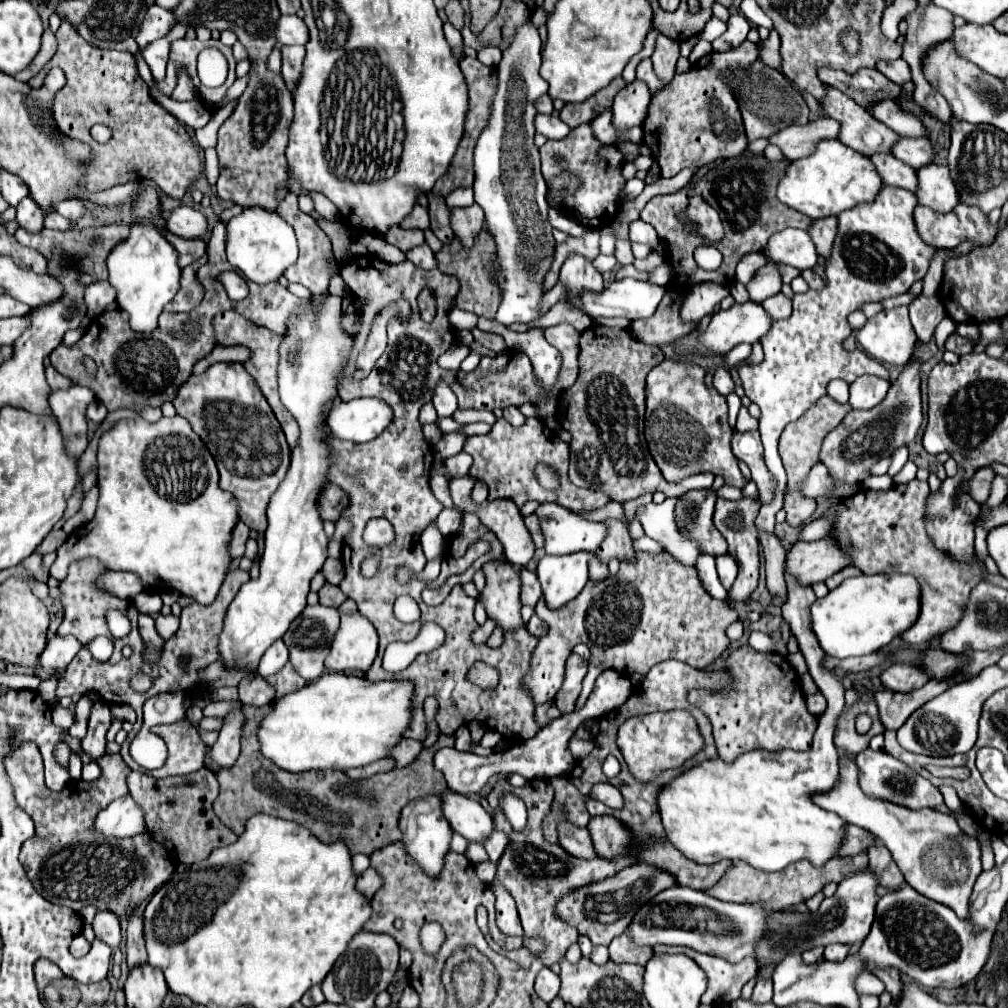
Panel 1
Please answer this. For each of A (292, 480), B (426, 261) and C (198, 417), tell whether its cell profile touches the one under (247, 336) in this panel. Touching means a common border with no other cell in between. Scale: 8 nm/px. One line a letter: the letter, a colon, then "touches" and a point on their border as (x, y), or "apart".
A: touches (279, 396)
B: apart
C: touches (268, 404)

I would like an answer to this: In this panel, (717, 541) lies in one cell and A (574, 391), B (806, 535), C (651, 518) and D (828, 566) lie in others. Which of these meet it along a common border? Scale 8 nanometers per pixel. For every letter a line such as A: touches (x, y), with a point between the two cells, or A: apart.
A: touches (694, 489)
B: apart
C: touches (675, 515)
D: apart

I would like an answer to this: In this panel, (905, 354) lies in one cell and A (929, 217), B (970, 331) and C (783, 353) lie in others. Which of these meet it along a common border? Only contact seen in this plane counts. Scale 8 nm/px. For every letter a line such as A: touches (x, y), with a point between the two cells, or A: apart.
A: apart
B: apart
C: touches (873, 358)

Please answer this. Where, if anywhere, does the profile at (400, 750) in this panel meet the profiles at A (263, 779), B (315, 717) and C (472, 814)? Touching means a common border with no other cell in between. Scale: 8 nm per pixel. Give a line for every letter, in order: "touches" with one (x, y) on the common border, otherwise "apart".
A: touches (411, 762)
B: touches (392, 747)
C: apart

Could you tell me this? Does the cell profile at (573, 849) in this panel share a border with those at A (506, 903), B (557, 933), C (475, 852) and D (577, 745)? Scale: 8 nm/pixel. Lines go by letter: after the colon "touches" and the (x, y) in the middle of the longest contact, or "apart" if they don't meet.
A: apart
B: touches (574, 855)
C: apart
D: apart

